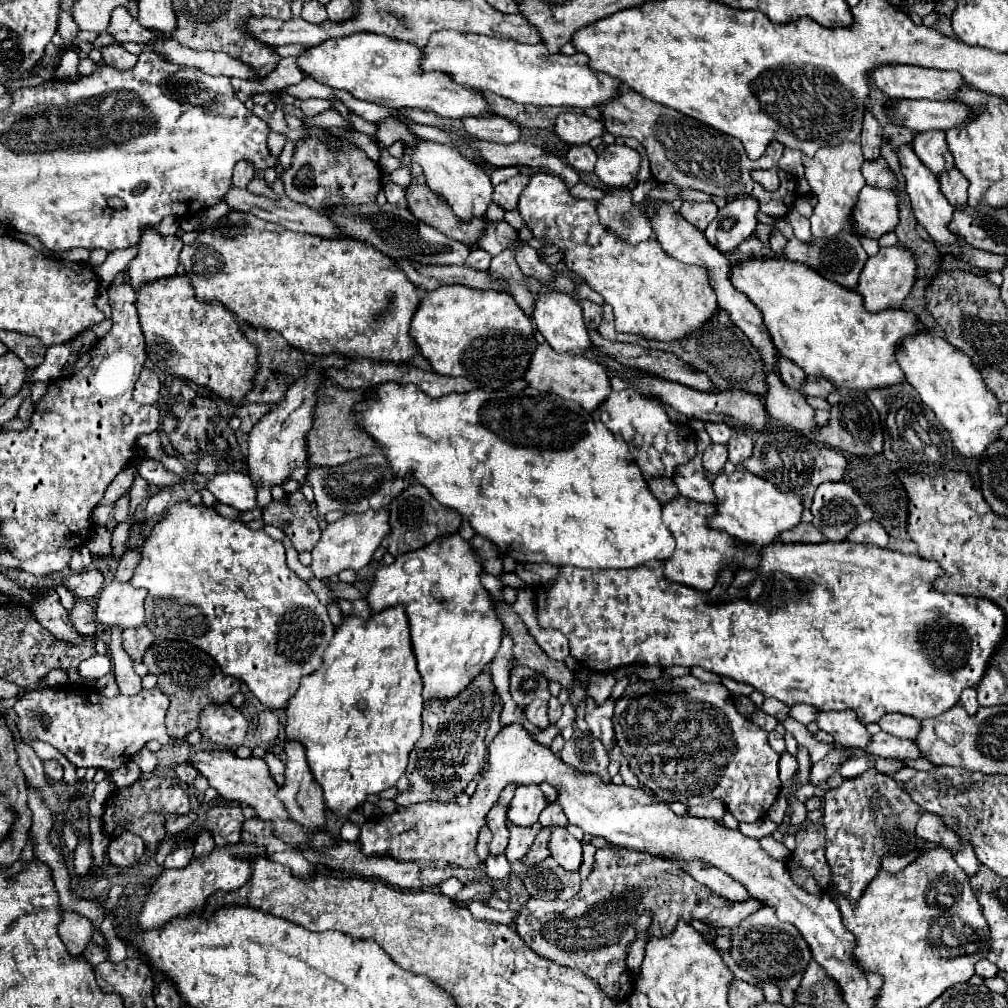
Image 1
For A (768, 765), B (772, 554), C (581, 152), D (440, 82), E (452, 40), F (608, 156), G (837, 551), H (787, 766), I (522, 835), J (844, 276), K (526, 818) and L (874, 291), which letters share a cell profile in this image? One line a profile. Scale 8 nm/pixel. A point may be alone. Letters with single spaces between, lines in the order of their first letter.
A
B G
C
D
E
F
H
I
J
K
L

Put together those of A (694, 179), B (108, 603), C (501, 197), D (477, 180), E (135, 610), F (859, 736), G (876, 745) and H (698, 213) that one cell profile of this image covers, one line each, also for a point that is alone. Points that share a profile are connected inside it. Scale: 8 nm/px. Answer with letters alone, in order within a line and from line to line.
A
B E
C
D
F
G
H

